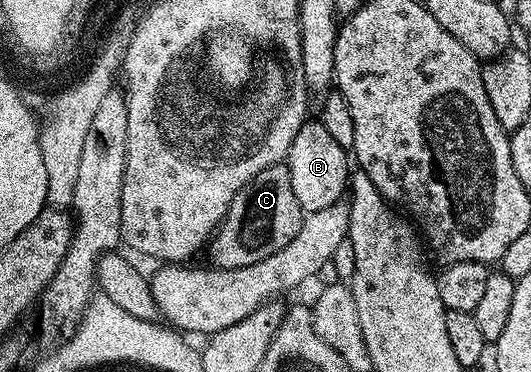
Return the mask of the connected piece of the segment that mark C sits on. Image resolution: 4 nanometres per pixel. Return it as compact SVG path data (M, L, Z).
M282 162L267 166L267 170L259 170L243 190L231 198L231 206L224 220L217 226L215 235L207 245L207 253L215 268L242 268L255 262L263 262L275 254L275 250L283 250L295 234L299 234L299 226L303 213L299 201L295 198L295 190L291 190L291 174L288 163Z

